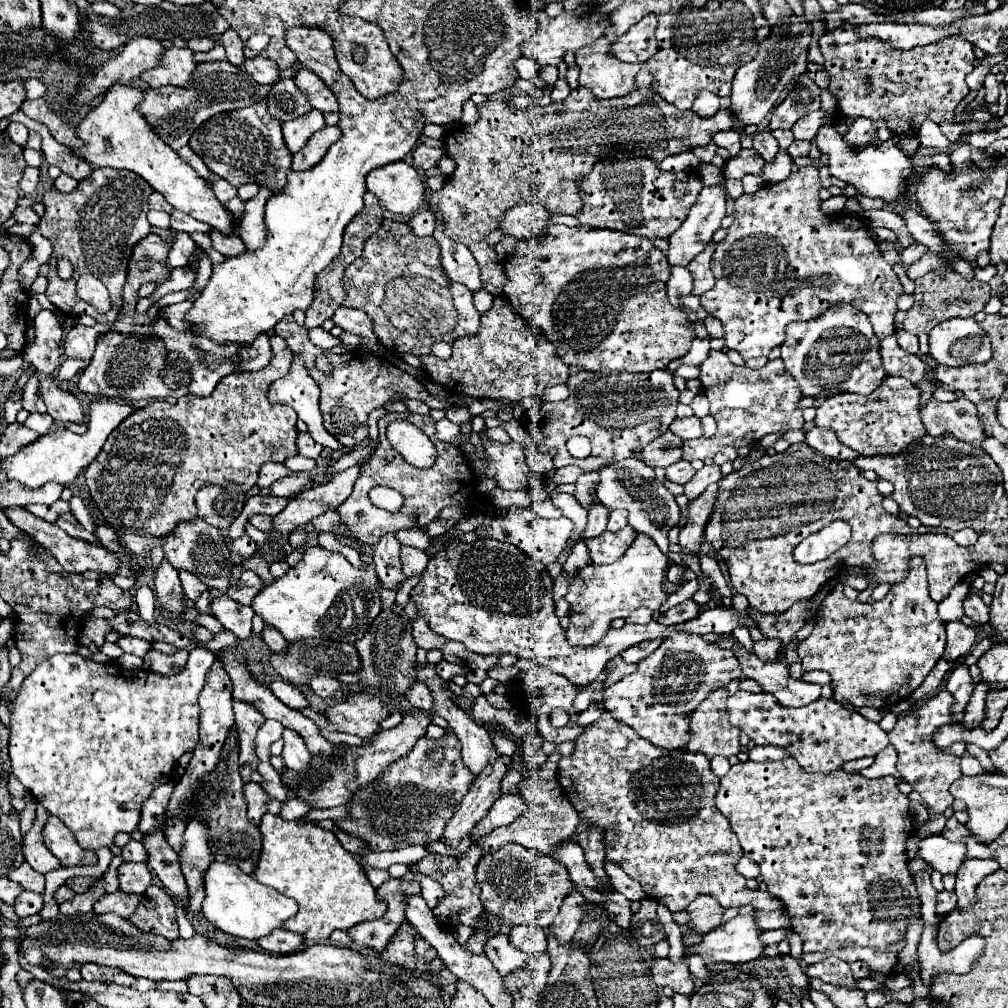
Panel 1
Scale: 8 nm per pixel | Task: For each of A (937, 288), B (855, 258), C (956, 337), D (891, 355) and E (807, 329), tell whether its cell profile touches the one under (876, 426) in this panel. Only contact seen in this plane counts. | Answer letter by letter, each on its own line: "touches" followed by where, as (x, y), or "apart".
A: apart
B: apart
C: apart
D: touches (903, 377)
E: touches (856, 393)

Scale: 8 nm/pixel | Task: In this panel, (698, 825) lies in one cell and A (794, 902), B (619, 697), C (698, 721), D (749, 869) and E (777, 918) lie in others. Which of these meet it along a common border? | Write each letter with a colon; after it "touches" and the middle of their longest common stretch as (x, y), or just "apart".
A: touches (728, 819)
B: touches (640, 735)
C: touches (698, 752)
D: touches (738, 871)
E: touches (768, 911)

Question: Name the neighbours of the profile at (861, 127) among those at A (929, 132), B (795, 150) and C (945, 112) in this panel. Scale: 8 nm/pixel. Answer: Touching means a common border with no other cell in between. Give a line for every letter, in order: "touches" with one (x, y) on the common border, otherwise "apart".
A: apart
B: apart
C: touches (857, 118)

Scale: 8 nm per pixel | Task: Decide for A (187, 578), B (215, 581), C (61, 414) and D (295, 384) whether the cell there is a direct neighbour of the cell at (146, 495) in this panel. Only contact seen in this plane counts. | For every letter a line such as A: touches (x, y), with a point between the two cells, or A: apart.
A: apart
B: touches (179, 523)
C: apart
D: touches (280, 403)

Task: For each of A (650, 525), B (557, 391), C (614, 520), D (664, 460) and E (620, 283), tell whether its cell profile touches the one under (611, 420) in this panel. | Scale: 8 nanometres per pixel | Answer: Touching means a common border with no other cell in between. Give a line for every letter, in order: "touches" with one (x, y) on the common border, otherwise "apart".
A: touches (619, 460)
B: touches (559, 400)
C: apart
D: touches (650, 441)
E: touches (620, 372)

